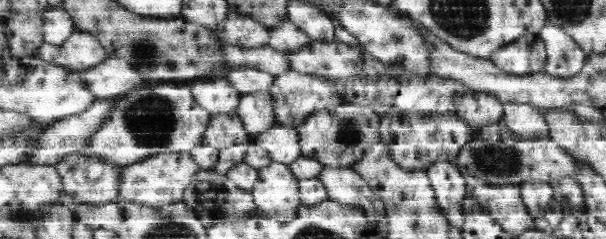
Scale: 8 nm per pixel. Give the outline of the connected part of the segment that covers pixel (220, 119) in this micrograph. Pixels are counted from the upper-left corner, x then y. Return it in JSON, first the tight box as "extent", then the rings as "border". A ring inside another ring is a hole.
{"extent":[203,110,250,150],"border":[[[235,110],[211,116],[208,129],[203,136],[203,143],[220,150],[234,144],[249,143],[250,136],[244,131],[244,124]]]}

